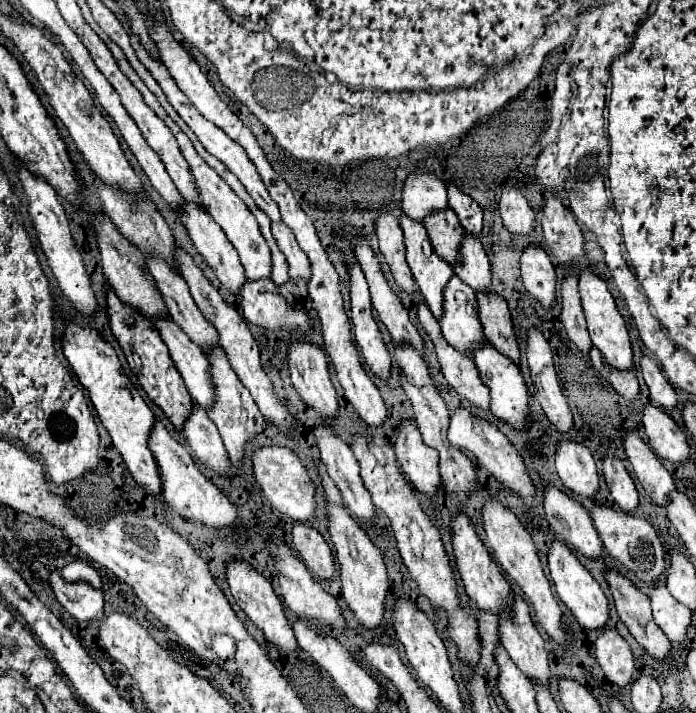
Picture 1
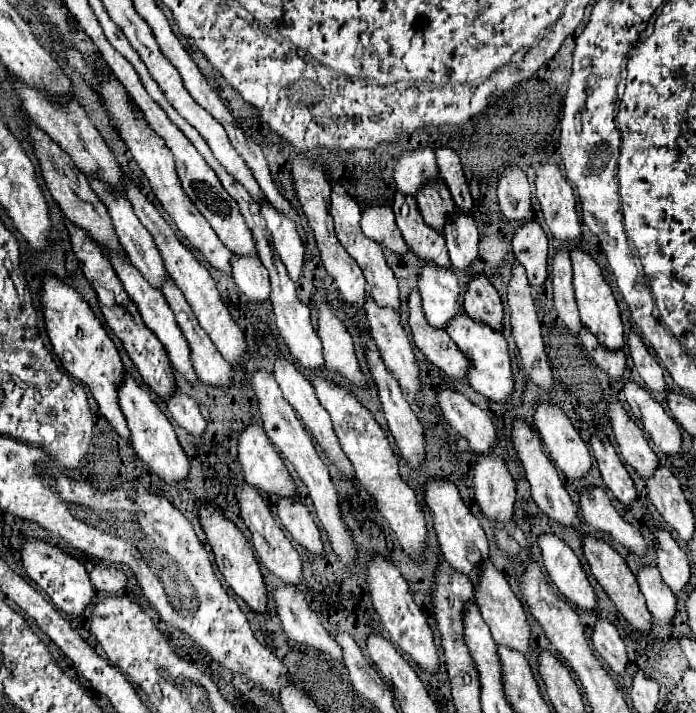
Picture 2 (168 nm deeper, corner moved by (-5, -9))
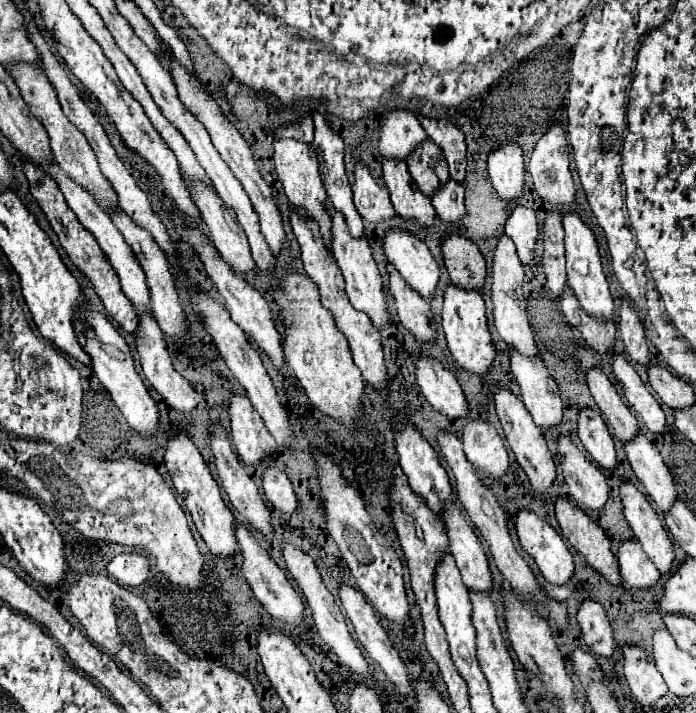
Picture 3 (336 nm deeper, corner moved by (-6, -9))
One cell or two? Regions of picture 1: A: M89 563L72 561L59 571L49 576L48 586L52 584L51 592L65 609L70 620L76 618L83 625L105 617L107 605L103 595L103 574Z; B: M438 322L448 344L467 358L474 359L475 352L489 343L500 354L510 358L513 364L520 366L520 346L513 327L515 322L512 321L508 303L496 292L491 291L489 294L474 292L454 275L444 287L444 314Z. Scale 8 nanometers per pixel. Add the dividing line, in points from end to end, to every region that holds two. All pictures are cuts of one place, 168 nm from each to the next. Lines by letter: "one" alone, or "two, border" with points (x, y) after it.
A: two, border (59, 571), (60, 576), (65, 581), (84, 581), (95, 588), (102, 589)
B: two, border (476, 292), (478, 319), (487, 342)

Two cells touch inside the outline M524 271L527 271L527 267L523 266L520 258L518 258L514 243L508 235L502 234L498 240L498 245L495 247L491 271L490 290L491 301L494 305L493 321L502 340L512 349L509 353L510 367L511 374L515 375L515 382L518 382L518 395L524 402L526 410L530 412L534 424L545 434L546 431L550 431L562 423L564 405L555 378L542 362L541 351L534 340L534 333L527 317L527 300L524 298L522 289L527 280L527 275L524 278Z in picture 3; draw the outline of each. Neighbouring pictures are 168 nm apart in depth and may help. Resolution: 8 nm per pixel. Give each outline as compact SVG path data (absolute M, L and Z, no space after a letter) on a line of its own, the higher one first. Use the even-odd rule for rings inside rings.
M502 234L498 240L498 245L495 247L493 257L493 267L491 271L491 301L493 302L493 321L502 337L502 340L509 345L509 348L518 351L521 355L533 357L533 359L541 358L541 351L539 350L536 341L534 340L534 333L527 317L527 300L524 298L524 286L526 278L524 278L524 271L527 267L523 266L520 258L518 258L517 249L508 235Z
M511 350L510 367L511 374L515 375L515 382L518 382L518 395L524 402L526 410L530 412L530 416L534 420L534 424L545 434L553 427L562 423L562 415L564 415L564 405L560 398L560 390L556 384L555 378L548 372L542 358L533 359L533 357L521 355L518 351Z

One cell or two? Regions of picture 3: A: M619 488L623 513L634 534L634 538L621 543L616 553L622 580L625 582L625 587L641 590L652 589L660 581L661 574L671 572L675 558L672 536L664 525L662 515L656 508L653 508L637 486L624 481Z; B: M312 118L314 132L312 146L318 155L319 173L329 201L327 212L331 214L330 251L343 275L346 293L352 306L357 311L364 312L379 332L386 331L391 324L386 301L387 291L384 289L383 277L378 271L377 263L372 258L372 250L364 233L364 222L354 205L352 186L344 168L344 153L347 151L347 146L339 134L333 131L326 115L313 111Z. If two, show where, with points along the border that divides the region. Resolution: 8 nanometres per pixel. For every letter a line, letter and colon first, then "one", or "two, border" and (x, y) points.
A: two, border (634, 537), (649, 560), (661, 573)
B: two, border (329, 204), (344, 216), (344, 222), (352, 235), (356, 238), (365, 238)

